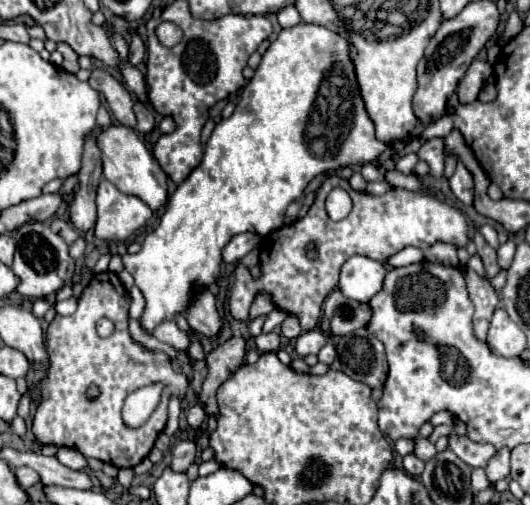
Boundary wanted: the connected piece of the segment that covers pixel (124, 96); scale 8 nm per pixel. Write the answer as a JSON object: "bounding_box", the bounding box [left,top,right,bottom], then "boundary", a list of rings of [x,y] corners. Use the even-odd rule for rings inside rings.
{"bounding_box":[90,70,136,128],"boundary":[[[92,70],[90,86],[96,88],[108,102],[108,108],[114,112],[116,120],[122,126],[136,128],[136,116],[134,116],[134,102],[124,84],[120,84],[114,76],[110,76],[106,70]]]}

